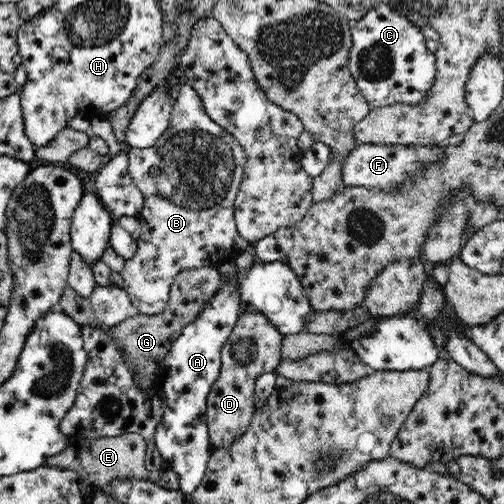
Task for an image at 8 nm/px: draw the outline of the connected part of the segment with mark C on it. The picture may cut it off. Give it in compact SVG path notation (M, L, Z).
M377 5L356 22L351 38L348 71L372 109L394 104L416 106L428 99L436 81L437 64L418 27L390 7Z

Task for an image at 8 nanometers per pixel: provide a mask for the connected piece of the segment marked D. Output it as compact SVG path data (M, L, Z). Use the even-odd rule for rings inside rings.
M241 312L239 314L238 320L228 340L223 342L220 351L220 372L207 398L205 415L207 418L206 422L211 452L216 452L216 450L220 450L220 448L228 450L228 448L248 430L248 426L250 426L250 422L252 422L253 412L255 411L253 396L255 395L254 388L256 382L258 382L258 378L260 378L262 374L268 374L268 372L274 373L275 368L284 361L281 355L282 341L283 335L272 326L272 323L263 314L259 312L254 314L251 312Z

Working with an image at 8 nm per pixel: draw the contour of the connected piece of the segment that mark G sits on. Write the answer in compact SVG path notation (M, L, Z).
M214 267L185 268L174 277L170 300L164 312L154 316L139 312L116 326L104 326L106 331L110 331L116 339L122 341L122 353L124 353L126 361L130 362L130 365L138 371L138 374L136 374L139 378L138 383L144 391L148 390L152 378L160 377L161 361L168 354L174 340L182 334L183 328L196 320L198 314L204 310L204 304L212 296L216 296L224 286L224 281Z

